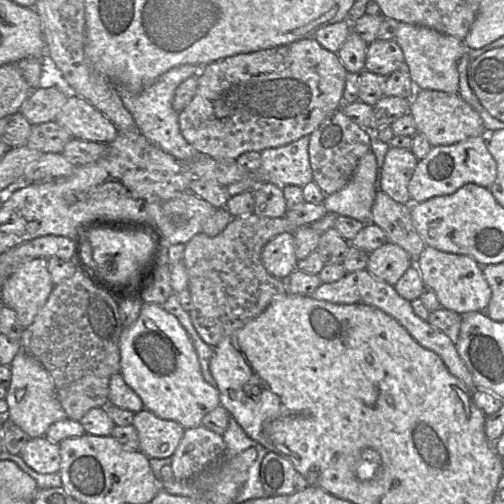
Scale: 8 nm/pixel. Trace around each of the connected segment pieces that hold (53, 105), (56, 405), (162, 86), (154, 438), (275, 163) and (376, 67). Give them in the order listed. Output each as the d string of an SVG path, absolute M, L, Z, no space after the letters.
M56 87L32 90L20 113L33 125L55 121L68 97Z
M22 349L12 360L10 368L12 379L5 397L7 416L31 439L43 437L53 423L67 418L58 400L54 380L36 358Z
M183 64L173 67L138 93L132 93L124 87L117 87L117 92L124 106L132 114L139 131L150 143L158 146L180 162L191 162L195 160L198 155L204 155L199 153L185 140L179 127L179 112L175 111L172 107L177 87L186 79L197 76L200 69L201 66L192 64Z
M145 408L135 413L132 425L137 430L139 450L149 459L172 457L185 432L179 423L161 419Z
M309 135L287 145L268 148L261 153L261 172L264 182L279 187L294 185L305 187L313 181L309 160Z
M376 39L368 45L365 70L387 77L399 70L404 61L403 51L394 39Z

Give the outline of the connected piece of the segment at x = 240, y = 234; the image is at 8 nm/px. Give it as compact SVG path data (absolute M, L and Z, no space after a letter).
M252 214L234 218L219 235L209 237L203 232L196 234L186 245L183 262L188 274L188 289L192 298L191 322L199 336L215 348L226 336L257 318L278 296L288 293L287 281L270 275L261 262L265 245L282 233L293 233L299 227L286 218L268 218Z

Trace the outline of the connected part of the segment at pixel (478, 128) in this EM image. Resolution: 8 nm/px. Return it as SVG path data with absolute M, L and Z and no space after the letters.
M416 89L410 100L410 114L415 121L417 131L427 137L432 147L453 145L485 132L479 113L458 93Z

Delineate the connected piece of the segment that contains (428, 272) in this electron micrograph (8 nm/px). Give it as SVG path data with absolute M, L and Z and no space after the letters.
M427 246L415 259L424 285L431 287L441 307L463 315L469 312L484 312L491 299L491 288L483 275L483 267L473 258L440 251Z

